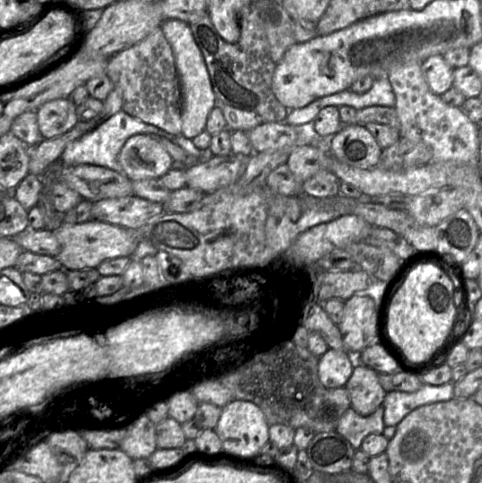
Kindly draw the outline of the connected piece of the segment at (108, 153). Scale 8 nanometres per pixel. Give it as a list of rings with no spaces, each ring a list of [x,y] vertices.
[[[121,109],[112,117],[100,123],[94,130],[67,145],[62,153],[60,162],[66,167],[90,164],[112,170],[119,170],[118,155],[120,150],[125,142],[136,134],[149,134],[167,137],[167,133],[163,132],[162,129],[145,123],[140,119],[127,114],[123,109]]]

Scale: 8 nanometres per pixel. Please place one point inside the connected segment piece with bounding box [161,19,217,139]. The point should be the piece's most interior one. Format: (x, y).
(198, 98)

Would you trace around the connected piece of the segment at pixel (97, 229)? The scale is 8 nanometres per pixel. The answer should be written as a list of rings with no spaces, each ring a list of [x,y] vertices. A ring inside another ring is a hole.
[[[98,220],[79,224],[63,223],[53,230],[59,243],[60,252],[56,256],[64,270],[97,268],[103,261],[116,257],[132,257],[138,245],[136,229],[127,229]]]

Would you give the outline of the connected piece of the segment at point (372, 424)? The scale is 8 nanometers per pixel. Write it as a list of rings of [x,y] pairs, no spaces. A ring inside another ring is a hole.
[[[383,405],[368,416],[362,416],[350,407],[341,416],[335,431],[346,438],[355,450],[359,450],[368,435],[383,434],[385,428],[383,416]]]

